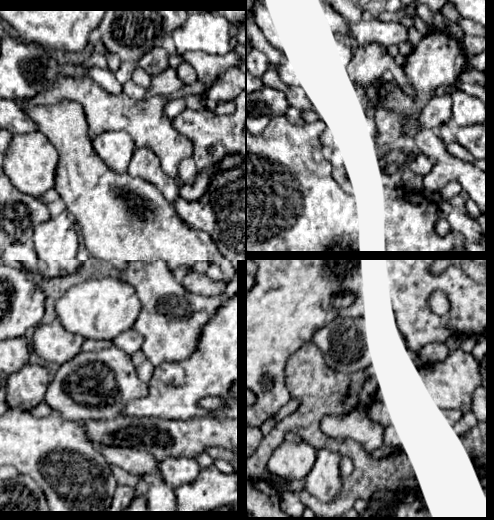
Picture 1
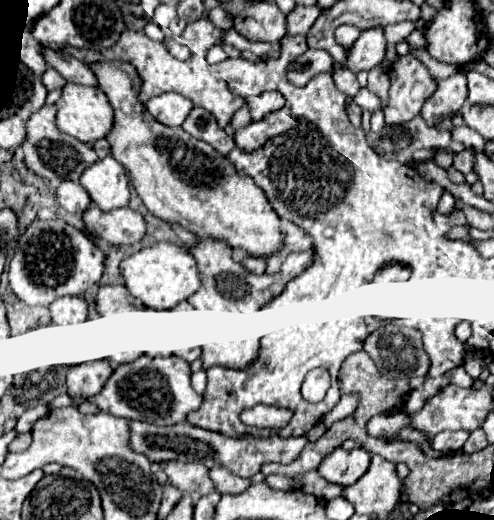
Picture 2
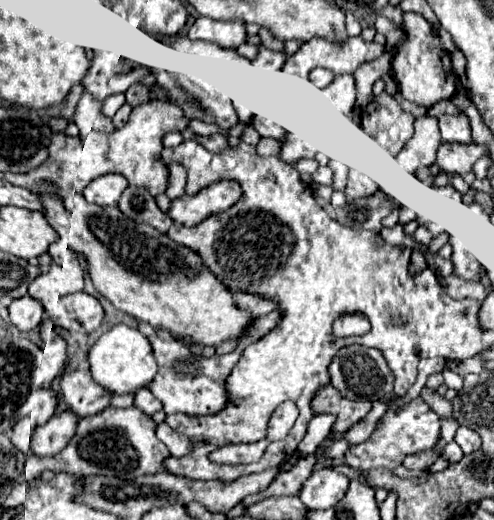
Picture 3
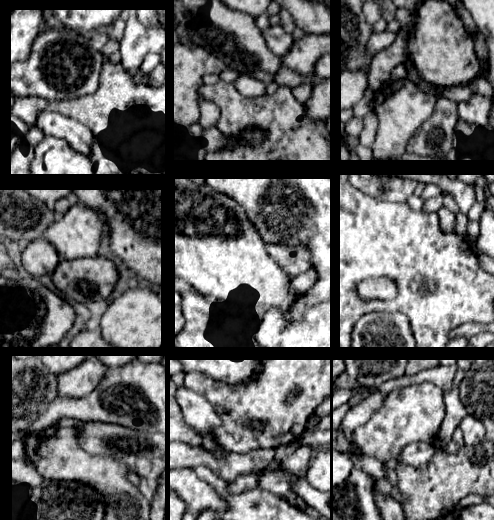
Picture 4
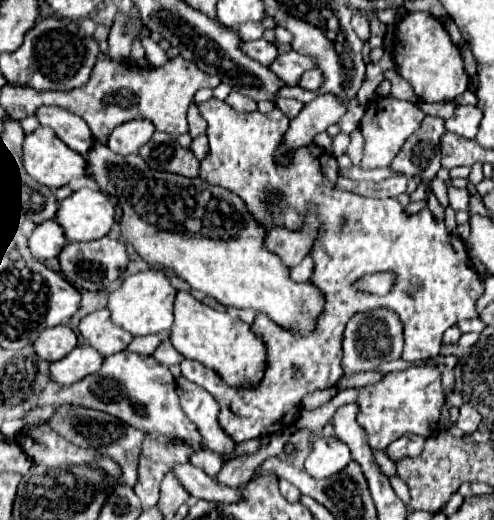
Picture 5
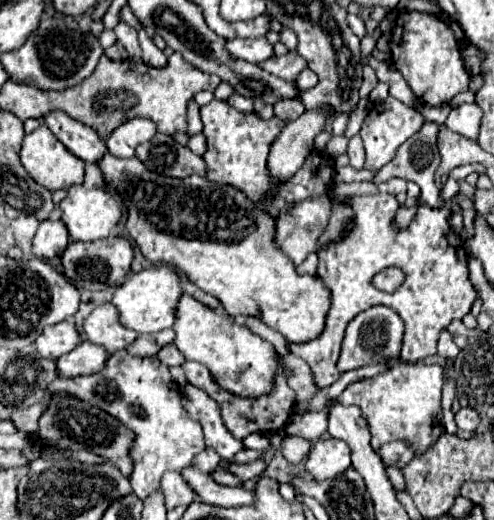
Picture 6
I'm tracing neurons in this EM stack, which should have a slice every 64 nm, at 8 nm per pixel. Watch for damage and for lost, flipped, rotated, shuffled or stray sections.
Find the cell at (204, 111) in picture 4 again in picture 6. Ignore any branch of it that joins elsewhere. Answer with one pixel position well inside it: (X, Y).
(195, 124)

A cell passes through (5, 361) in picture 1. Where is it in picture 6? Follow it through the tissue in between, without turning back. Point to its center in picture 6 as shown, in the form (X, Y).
(58, 339)

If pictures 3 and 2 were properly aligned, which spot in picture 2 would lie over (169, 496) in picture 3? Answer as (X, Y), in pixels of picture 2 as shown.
(199, 452)

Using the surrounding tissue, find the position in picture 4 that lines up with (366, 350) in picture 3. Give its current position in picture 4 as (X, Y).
(388, 318)

